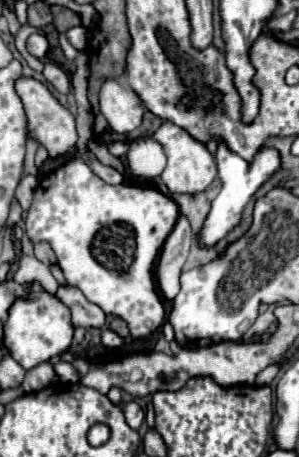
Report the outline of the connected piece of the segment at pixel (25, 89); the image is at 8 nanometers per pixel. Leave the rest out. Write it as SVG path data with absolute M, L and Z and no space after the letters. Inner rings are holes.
M20 77L16 81L16 93L24 103L24 111L28 119L28 137L36 139L42 147L46 147L50 159L60 159L62 155L68 155L78 139L76 117L64 105L60 105L60 101L50 93L50 89L44 83L32 77Z

